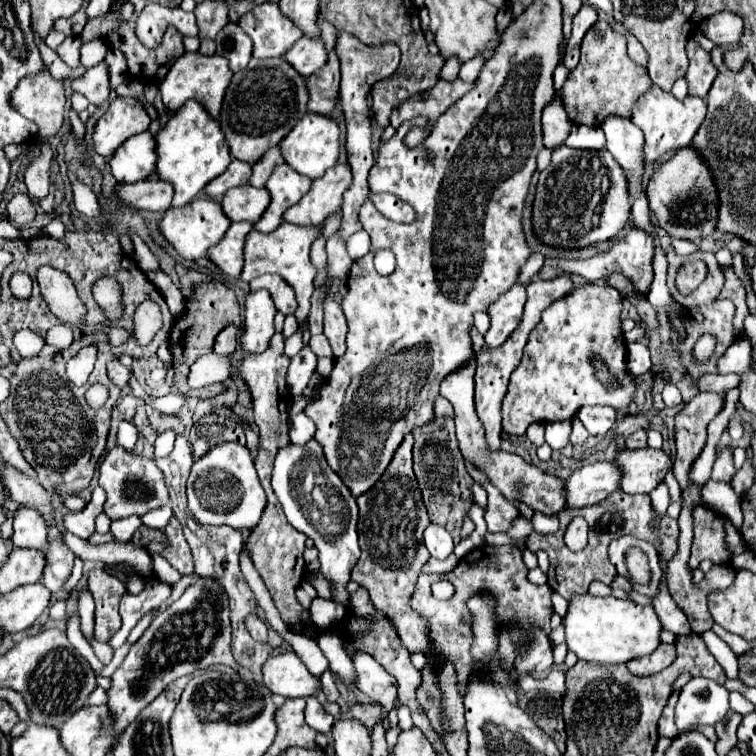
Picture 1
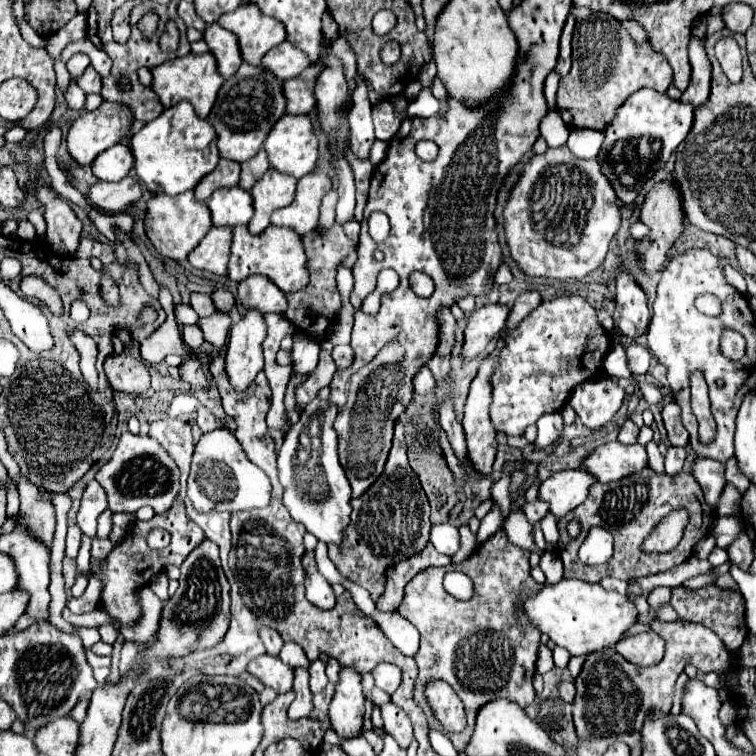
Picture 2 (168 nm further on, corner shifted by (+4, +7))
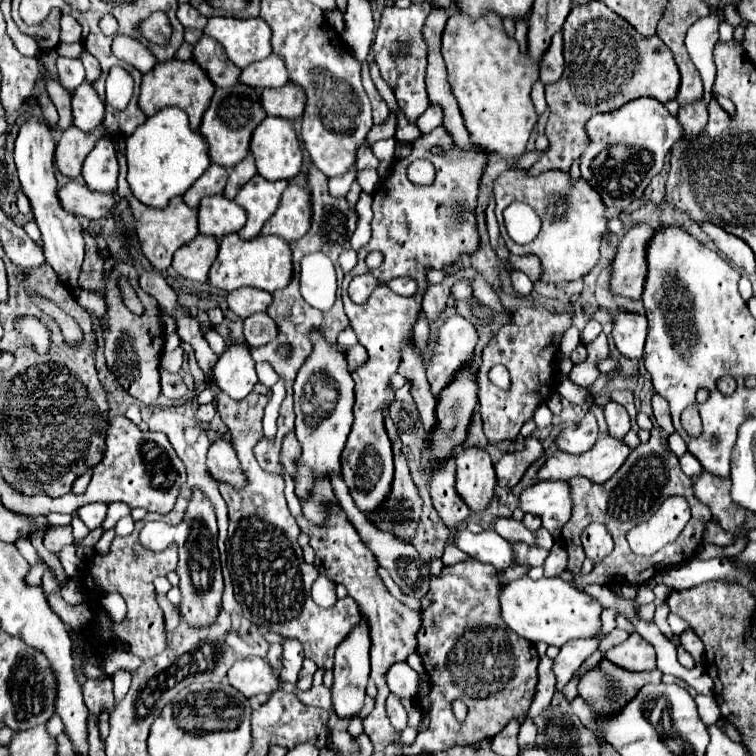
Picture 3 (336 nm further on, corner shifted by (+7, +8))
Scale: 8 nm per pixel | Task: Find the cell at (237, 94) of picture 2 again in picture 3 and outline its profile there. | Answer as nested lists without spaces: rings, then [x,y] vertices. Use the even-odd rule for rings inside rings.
[[[237,82],[229,88],[215,90],[215,96],[211,100],[211,106],[207,108],[199,132],[205,136],[209,144],[209,156],[215,164],[233,168],[249,154],[249,142],[253,136],[253,130],[267,118],[267,112],[261,104],[261,92],[257,88],[249,88],[247,84]]]

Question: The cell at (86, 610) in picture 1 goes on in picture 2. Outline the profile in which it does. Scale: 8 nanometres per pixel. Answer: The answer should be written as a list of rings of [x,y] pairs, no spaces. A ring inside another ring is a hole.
[[[82,535],[82,547],[76,557],[76,569],[80,575],[88,575],[88,565],[90,565],[90,537]]]

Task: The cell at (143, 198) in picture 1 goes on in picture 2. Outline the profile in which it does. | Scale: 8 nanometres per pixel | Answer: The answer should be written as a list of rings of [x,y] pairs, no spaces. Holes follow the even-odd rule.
[[[124,177],[122,181],[116,183],[108,183],[108,181],[94,183],[86,199],[104,213],[122,213],[132,203],[136,203],[140,195],[142,195],[142,187],[134,183],[132,177]]]

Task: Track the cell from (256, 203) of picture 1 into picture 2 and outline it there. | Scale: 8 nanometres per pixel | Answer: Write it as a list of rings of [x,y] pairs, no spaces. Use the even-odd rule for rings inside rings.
[[[238,185],[228,189],[218,189],[216,193],[212,193],[208,209],[212,213],[212,223],[216,227],[248,225],[254,215],[250,193],[240,189]]]

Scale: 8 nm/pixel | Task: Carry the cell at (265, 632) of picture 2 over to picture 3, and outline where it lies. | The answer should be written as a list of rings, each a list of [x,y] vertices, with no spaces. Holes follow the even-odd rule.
[[[271,644],[267,652],[267,662],[275,672],[281,672],[281,644]]]

